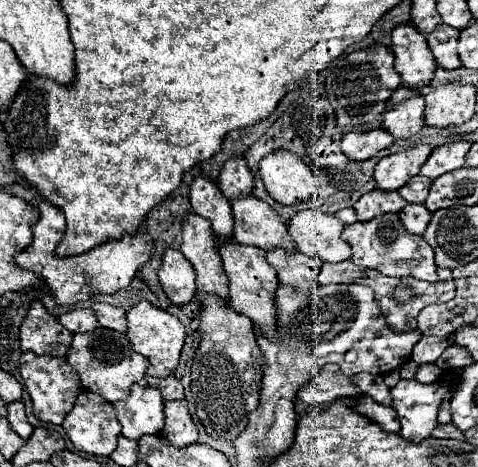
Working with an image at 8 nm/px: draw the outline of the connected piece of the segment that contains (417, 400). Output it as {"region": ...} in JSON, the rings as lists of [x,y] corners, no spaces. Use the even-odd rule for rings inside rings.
{"region":[[[445,370],[435,384],[421,384],[414,379],[401,379],[393,390],[390,390],[393,408],[395,408],[399,422],[401,422],[401,436],[409,442],[421,442],[421,440],[429,438],[433,428],[439,424],[437,412],[439,412],[443,400],[453,398],[453,392],[457,392],[459,382],[461,382],[459,370]],[[447,376],[451,376],[453,380],[447,380]]]}

